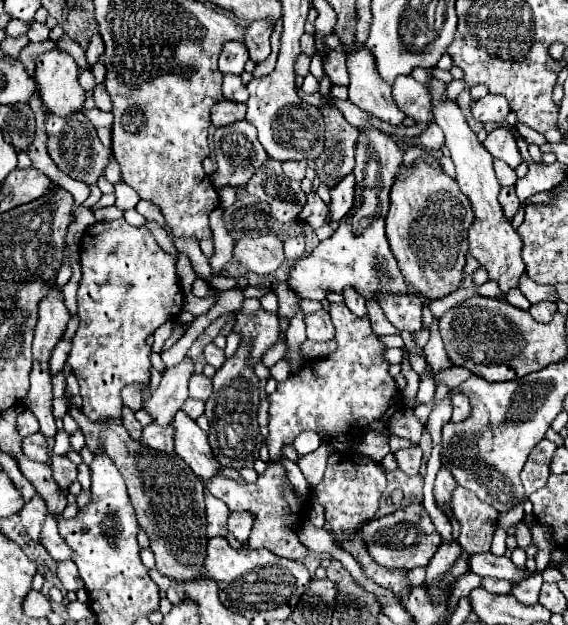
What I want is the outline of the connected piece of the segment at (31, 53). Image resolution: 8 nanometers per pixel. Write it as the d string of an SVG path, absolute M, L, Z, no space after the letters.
M52 41L30 43L26 49L22 49L20 61L24 63L26 73L28 73L28 75L34 75L34 69L36 69L36 57L42 55L42 53L46 53L46 51L52 51L52 49L56 49L56 43L52 43Z

